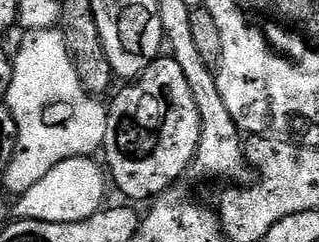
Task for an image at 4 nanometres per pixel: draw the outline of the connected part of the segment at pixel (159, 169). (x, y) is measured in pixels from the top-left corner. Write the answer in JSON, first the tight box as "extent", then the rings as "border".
{"extent":[104,55,201,202],"border":[[[169,55],[158,56],[140,77],[126,85],[126,89],[116,90],[117,98],[108,106],[104,160],[116,188],[118,185],[133,201],[148,202],[172,190],[185,168],[194,164],[201,138],[199,107],[195,107],[195,95],[183,67]]]}

